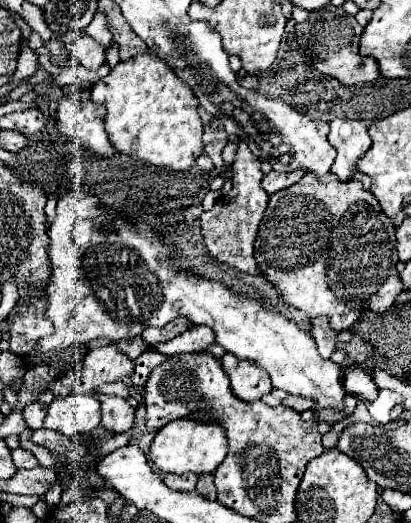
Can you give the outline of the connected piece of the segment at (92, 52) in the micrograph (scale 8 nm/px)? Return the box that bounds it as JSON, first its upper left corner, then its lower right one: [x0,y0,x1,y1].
[63,32,105,70]

